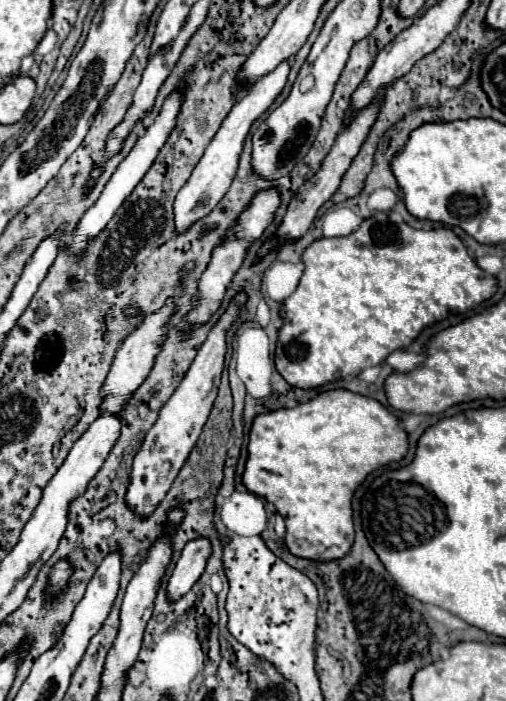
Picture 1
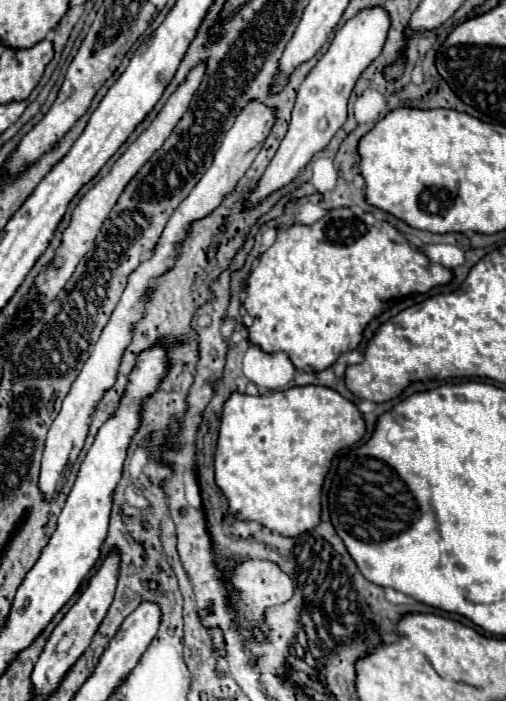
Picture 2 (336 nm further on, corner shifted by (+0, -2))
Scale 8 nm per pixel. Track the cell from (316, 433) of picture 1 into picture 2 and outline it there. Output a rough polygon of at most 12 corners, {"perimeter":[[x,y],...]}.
{"perimeter":[[304,385],[232,393],[216,485],[236,519],[296,537],[366,425]]}

